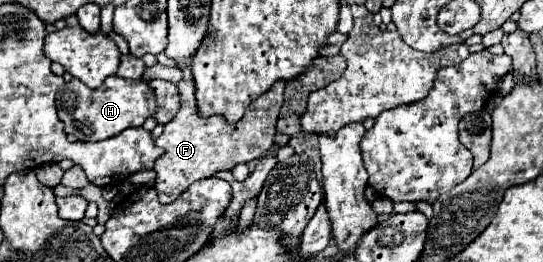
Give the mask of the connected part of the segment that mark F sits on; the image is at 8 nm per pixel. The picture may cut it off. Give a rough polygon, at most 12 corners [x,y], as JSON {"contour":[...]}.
{"contour":[[194,81],[156,145],[158,201],[264,157],[284,81],[228,123],[200,117]]}

